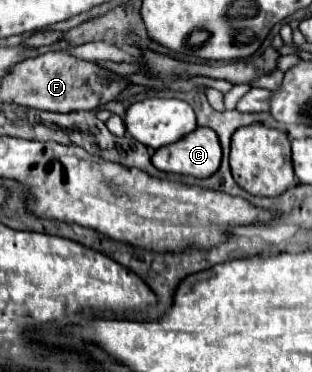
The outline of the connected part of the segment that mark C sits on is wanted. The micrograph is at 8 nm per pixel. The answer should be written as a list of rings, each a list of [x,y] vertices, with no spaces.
[[[197,128],[181,142],[163,146],[153,152],[153,166],[163,172],[209,178],[221,162],[219,138],[209,128]]]

